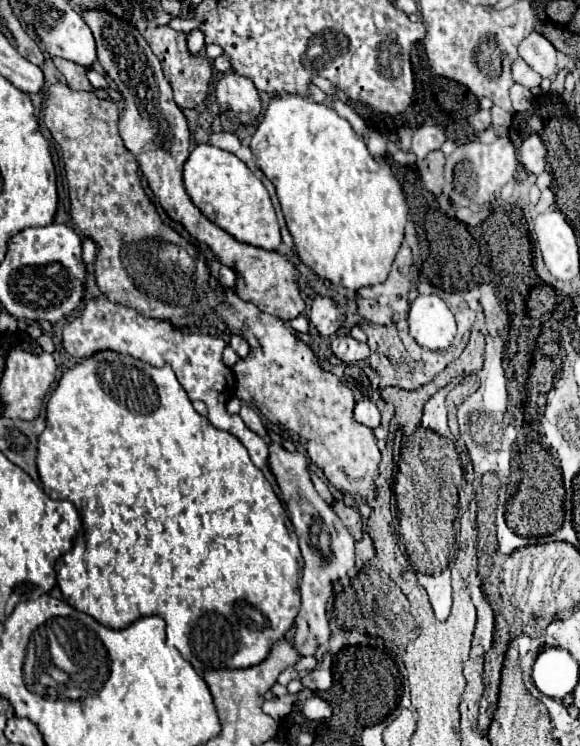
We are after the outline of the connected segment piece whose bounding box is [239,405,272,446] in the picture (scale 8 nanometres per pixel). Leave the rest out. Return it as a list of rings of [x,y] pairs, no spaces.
[[[242,405],[239,415],[252,432],[256,432],[258,436],[262,436],[264,442],[266,442],[268,446],[272,444],[272,438],[268,436],[268,432],[266,432],[266,428],[264,428],[264,425],[255,410],[248,405]]]

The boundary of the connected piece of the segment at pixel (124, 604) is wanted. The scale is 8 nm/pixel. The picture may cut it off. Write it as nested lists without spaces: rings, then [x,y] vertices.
[[[100,350],[88,358],[82,358],[76,366],[66,370],[58,380],[56,388],[46,402],[46,428],[38,438],[38,474],[44,484],[44,492],[50,498],[72,502],[82,516],[83,539],[76,540],[72,550],[56,562],[57,586],[62,590],[64,600],[108,628],[126,628],[142,616],[160,616],[166,620],[166,644],[172,646],[188,660],[198,672],[218,668],[248,668],[262,662],[272,644],[276,644],[292,628],[300,608],[298,580],[300,580],[302,557],[298,548],[298,536],[290,518],[284,512],[282,502],[274,494],[270,482],[250,460],[248,450],[242,442],[210,424],[208,418],[200,416],[186,390],[178,384],[170,366],[150,366],[128,354],[114,350]]]

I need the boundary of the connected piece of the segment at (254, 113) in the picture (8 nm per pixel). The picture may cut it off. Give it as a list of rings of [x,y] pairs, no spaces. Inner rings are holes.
[[[236,72],[226,74],[218,82],[216,100],[224,114],[240,120],[242,124],[254,124],[260,114],[260,98],[256,86]]]

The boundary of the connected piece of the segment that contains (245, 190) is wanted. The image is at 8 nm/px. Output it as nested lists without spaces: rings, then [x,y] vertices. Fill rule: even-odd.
[[[208,142],[198,144],[184,164],[184,186],[202,214],[232,234],[238,242],[246,242],[264,250],[276,250],[280,246],[280,226],[266,186],[232,152]]]

